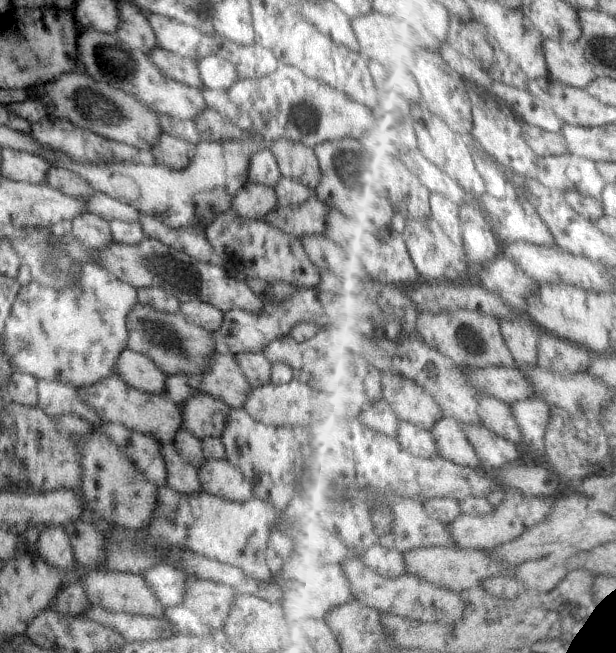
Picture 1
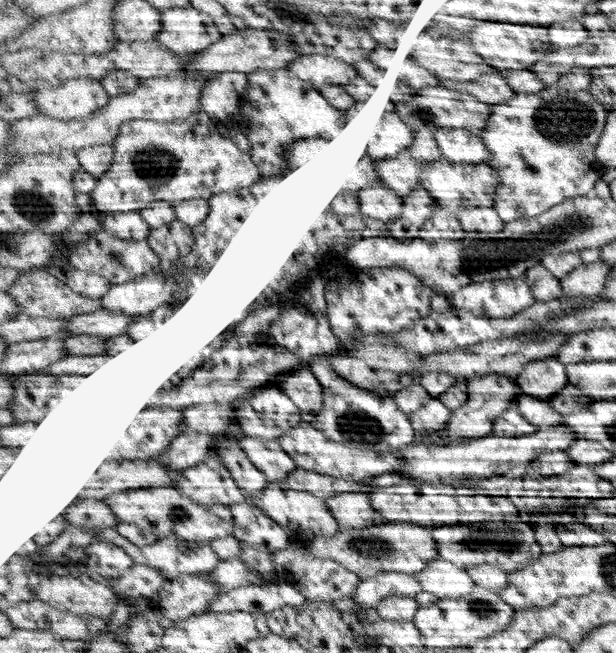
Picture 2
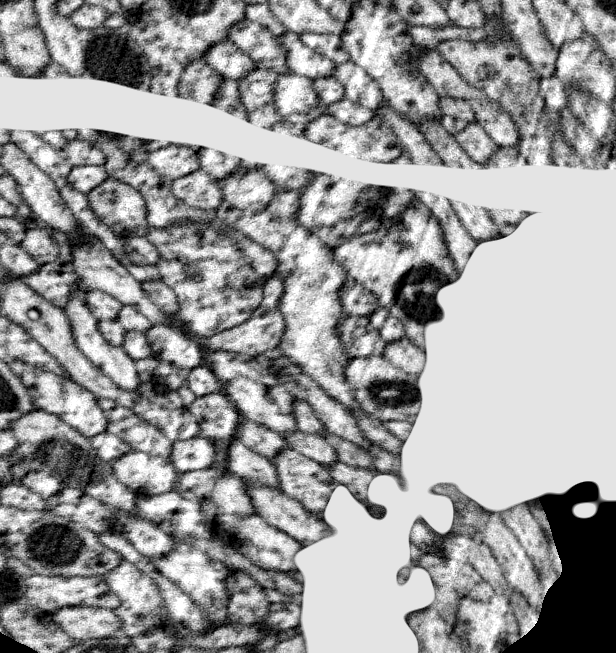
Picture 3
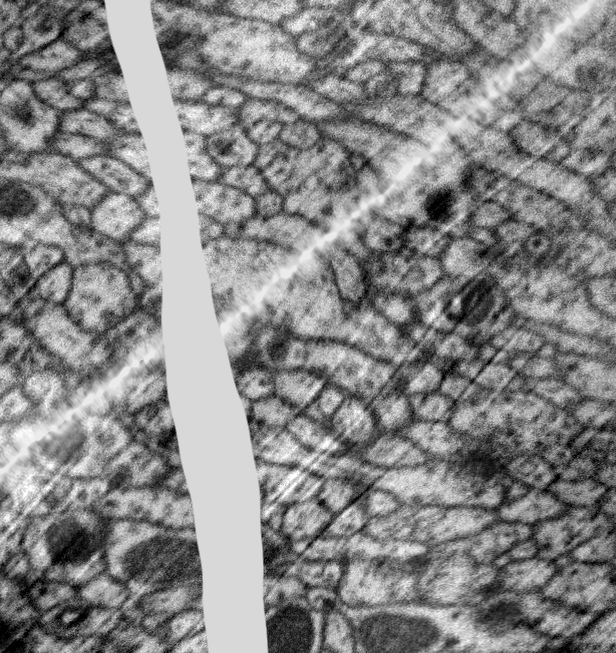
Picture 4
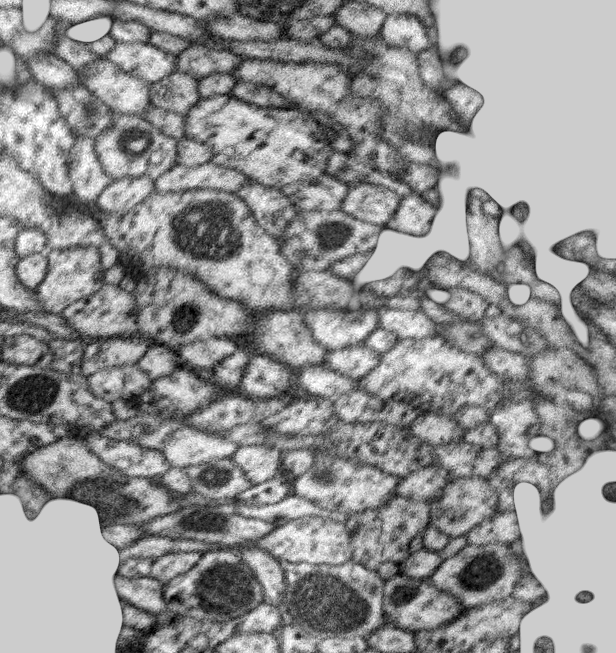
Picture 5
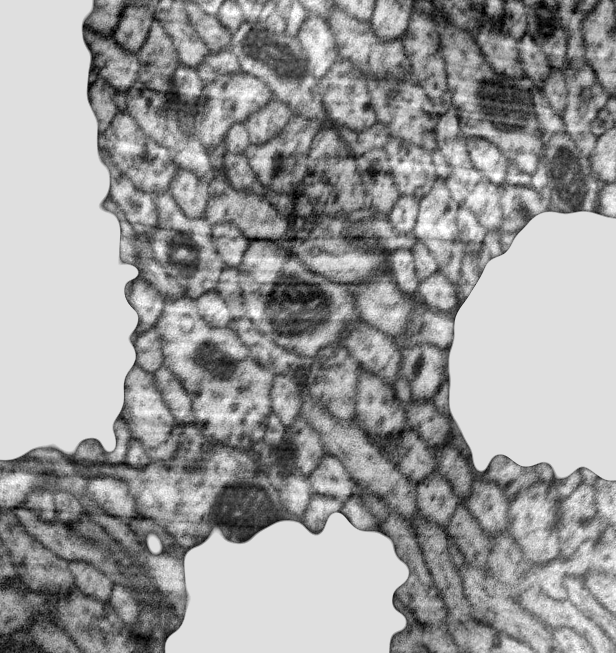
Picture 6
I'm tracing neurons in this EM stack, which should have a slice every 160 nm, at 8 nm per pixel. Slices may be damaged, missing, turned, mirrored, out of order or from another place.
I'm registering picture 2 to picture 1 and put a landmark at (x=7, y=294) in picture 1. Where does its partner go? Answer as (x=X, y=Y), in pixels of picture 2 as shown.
(x=608, y=156)

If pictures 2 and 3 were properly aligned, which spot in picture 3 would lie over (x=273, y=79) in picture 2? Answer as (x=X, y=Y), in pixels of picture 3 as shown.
(x=392, y=131)

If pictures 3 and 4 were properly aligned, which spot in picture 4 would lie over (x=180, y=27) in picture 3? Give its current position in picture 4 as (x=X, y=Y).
(x=40, y=147)

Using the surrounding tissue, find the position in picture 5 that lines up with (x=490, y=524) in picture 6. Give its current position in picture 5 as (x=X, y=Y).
(x=493, y=348)

